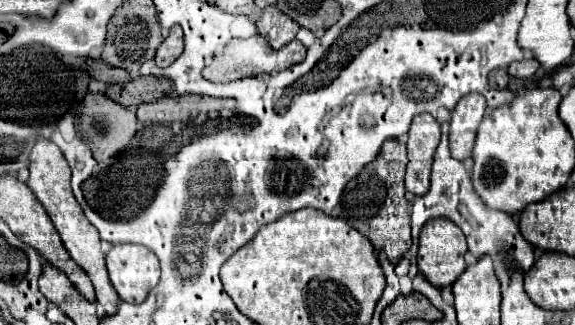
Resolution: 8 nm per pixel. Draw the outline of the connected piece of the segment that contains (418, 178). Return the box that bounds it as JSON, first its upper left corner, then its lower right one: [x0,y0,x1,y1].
[405,114,441,196]

